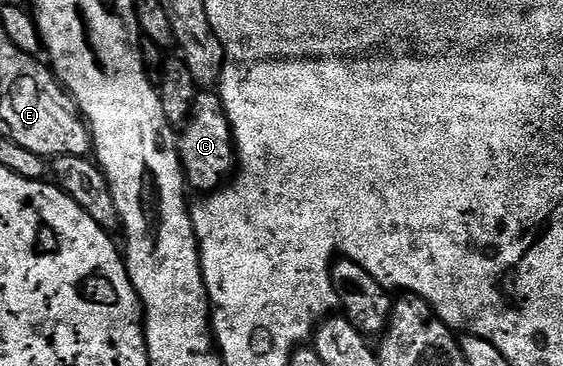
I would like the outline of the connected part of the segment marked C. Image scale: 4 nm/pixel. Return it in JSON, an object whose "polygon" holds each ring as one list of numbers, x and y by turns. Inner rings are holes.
{"polygon":[[198,92,197,98,193,100,191,115,180,130,177,150,185,171,185,183,190,190,198,189,198,194,208,195,216,193,230,180,229,172,232,169,234,172,237,165,237,147,220,92]]}

